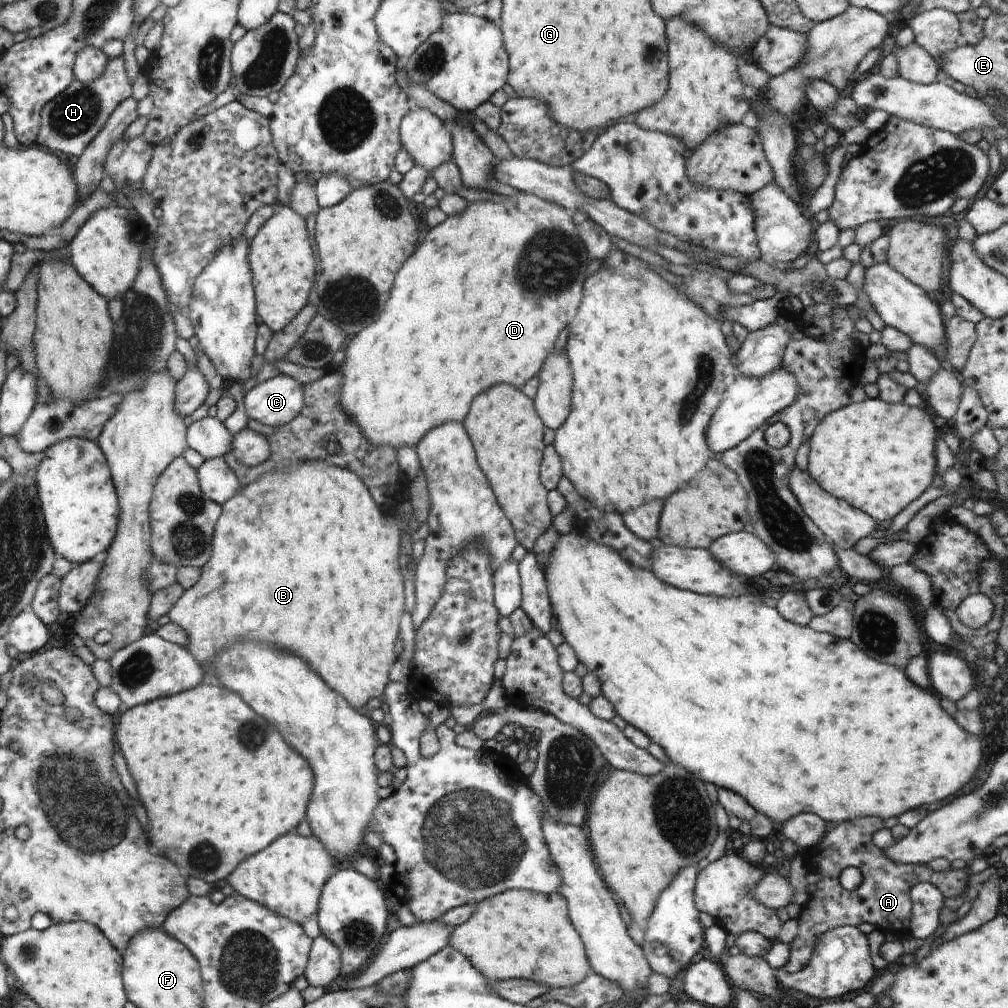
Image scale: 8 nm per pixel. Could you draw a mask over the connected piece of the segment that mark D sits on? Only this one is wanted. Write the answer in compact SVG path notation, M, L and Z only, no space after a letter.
M519 192L519 194L516 194L516 196L505 197L508 198L509 202L496 204L490 201L475 201L470 203L462 214L446 217L446 220L444 220L442 224L431 227L425 236L424 242L421 242L421 245L415 250L415 253L412 253L410 260L406 260L406 264L404 264L404 266L402 266L402 268L396 272L396 280L394 280L394 286L392 286L392 290L390 290L390 298L388 298L388 302L386 302L386 306L384 306L384 314L380 314L380 318L378 318L376 322L372 322L372 326L367 326L366 328L360 330L359 333L355 334L354 338L350 342L350 345L348 348L346 348L345 358L339 366L331 365L331 367L329 367L334 367L341 374L341 389L339 392L339 401L341 407L351 417L351 419L357 425L359 425L364 438L367 438L374 446L391 446L396 450L402 446L416 448L419 442L422 441L432 429L435 429L444 423L462 422L462 420L466 418L466 414L468 414L468 408L470 408L472 400L474 400L478 394L482 394L484 390L492 388L494 384L502 384L506 382L507 385L520 388L525 382L528 382L528 380L539 374L543 362L546 360L546 358L548 358L548 355L552 352L552 350L554 350L554 344L556 344L558 334L560 334L560 332L566 328L566 322L574 318L574 314L576 314L576 310L578 310L578 306L580 306L580 298L582 298L582 286L584 284L584 280L586 280L587 274L586 268L588 268L588 264L591 260L582 239L577 233L572 215L564 207L558 206L557 203L541 199L536 195L529 195L528 193Z

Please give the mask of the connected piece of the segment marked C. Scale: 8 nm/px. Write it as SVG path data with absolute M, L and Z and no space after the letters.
M277 375L255 385L244 395L249 418L266 426L279 427L294 421L306 405L303 384L288 375Z

